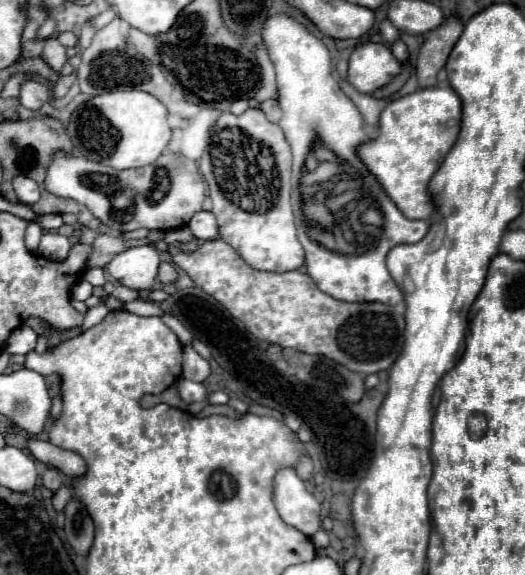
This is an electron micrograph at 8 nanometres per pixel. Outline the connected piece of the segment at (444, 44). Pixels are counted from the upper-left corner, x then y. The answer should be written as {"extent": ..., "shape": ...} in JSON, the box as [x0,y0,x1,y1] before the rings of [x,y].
{"extent":[416,16,464,88],"shape":[[[450,16],[438,28],[426,34],[426,40],[420,46],[420,52],[416,58],[418,88],[436,86],[436,74],[444,68],[462,30],[464,30],[464,24],[460,22],[460,18]]]}

